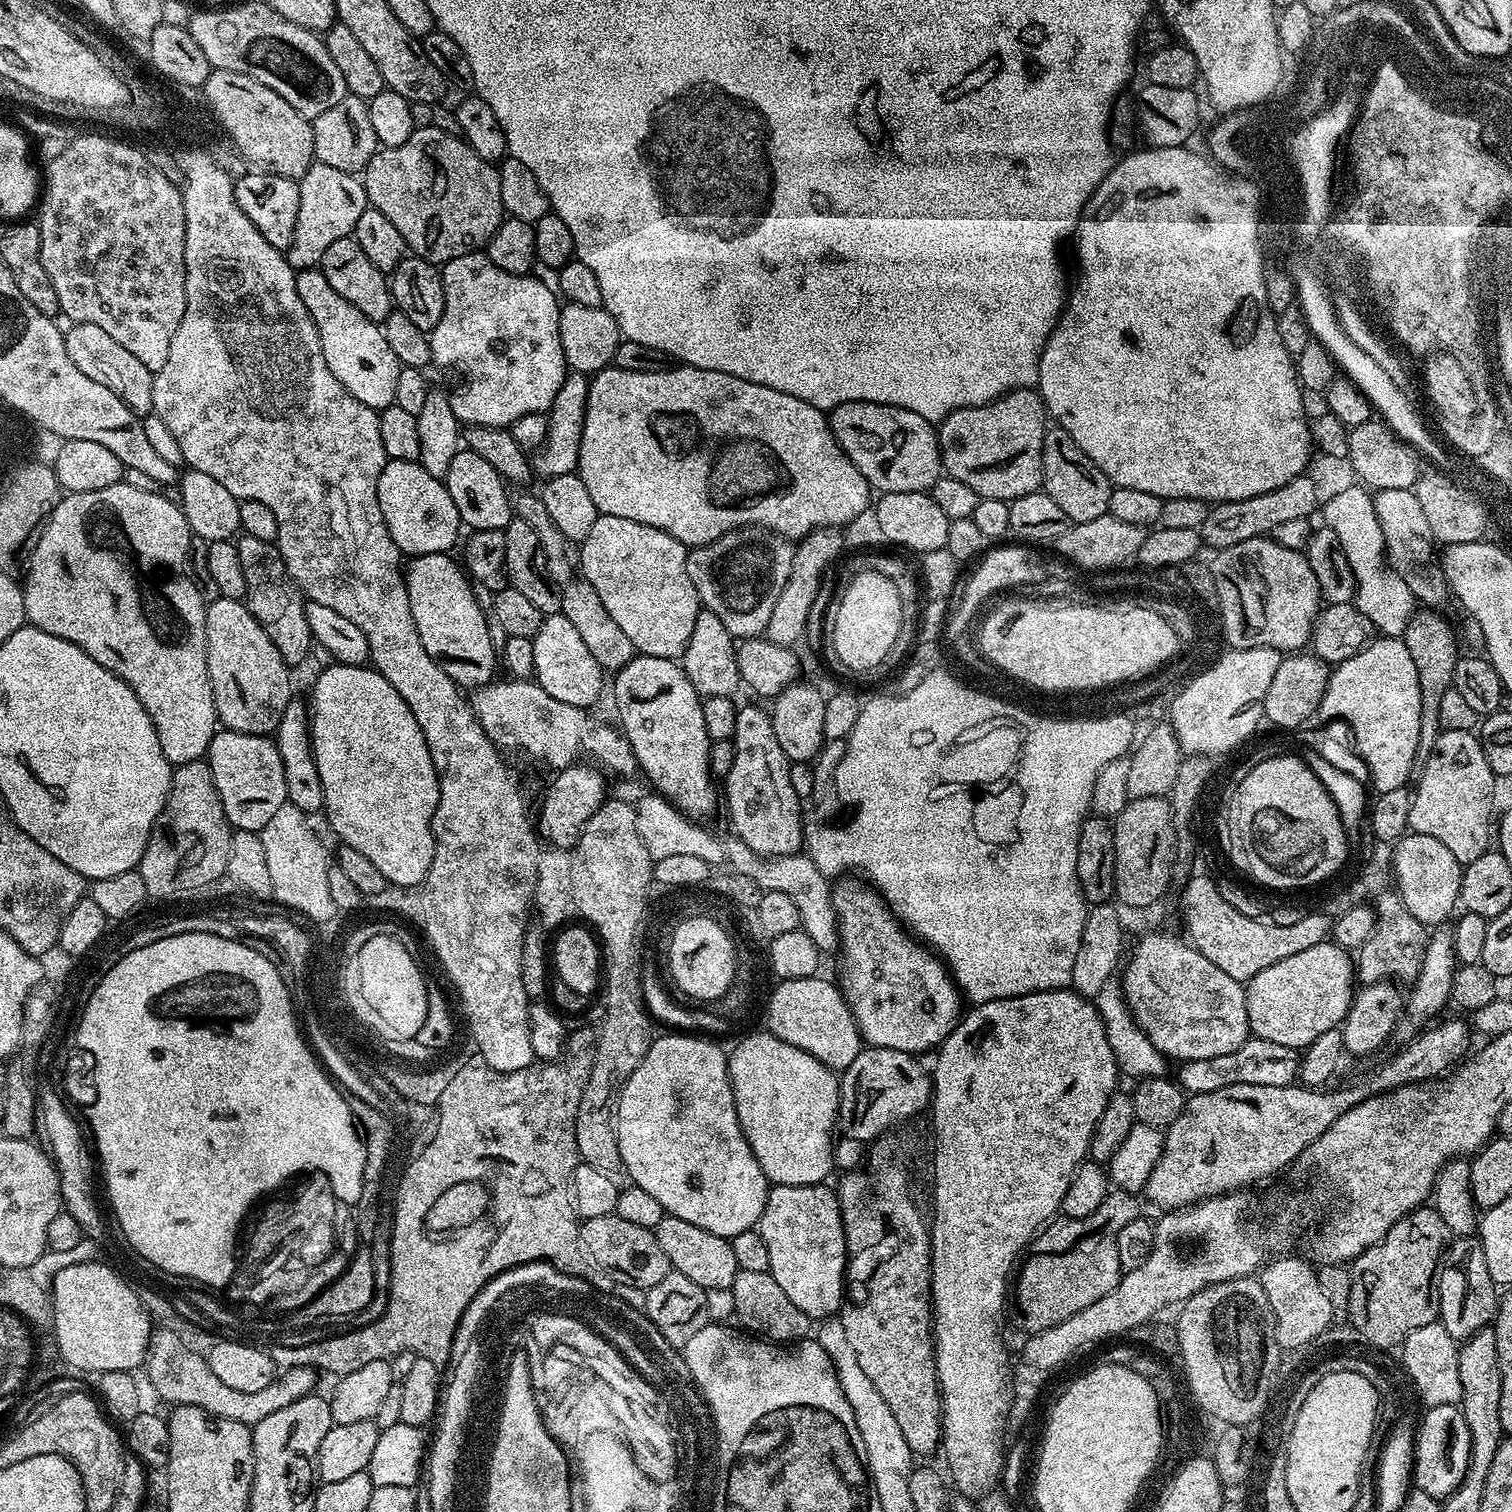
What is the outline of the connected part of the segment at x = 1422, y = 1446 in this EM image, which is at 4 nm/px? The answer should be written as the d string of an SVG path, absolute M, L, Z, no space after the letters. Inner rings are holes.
M1455 1404L1434 1406L1425 1411L1415 1431L1414 1484L1419 1491L1443 1501L1460 1485L1470 1462L1470 1430Z

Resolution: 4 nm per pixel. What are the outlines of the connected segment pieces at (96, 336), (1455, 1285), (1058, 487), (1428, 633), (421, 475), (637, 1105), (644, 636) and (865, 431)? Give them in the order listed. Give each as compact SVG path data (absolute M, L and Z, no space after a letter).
M73 323L71 327L72 329L64 332L66 354L70 354L70 362L74 362L74 366L78 366L82 374L86 374L86 378L94 378L94 382L114 390L114 394L118 394L118 398L122 398L122 402L126 402L126 406L136 416L143 418L151 413L154 373L142 366L136 355L130 354L130 350L114 342L114 338L110 338L110 334L106 334L106 330L101 330L99 326Z
M1456 1238L1445 1248L1434 1285L1438 1301L1438 1323L1446 1326L1446 1334L1463 1342L1478 1330L1489 1327L1496 1319L1498 1286L1486 1270L1486 1254L1476 1238Z
M1052 426L1045 431L1042 442L1042 470L1044 471L1044 483L1042 490L1058 502L1058 507L1066 514L1066 518L1072 524L1084 523L1092 518L1107 513L1110 494L1113 484L1108 481L1106 474L1082 454L1078 442L1066 434L1066 430L1059 426Z
M1420 610L1413 620L1407 621L1403 641L1410 650L1410 658L1414 658L1414 670L1418 670L1418 686L1420 687L1420 729L1418 730L1418 750L1414 754L1413 773L1420 773L1430 762L1430 754L1434 750L1434 742L1438 742L1441 734L1438 722L1438 709L1446 690L1452 688L1452 679L1456 669L1458 651L1456 652L1456 632L1448 620L1440 617L1436 610Z
M389 460L378 478L378 502L382 518L390 530L390 538L405 557L422 554L451 553L461 539L462 521L454 498L443 480L434 478L414 460Z
M676 1034L680 1036L657 1035L648 1052L642 1058L642 1062L630 1074L630 1078L624 1083L618 1093L620 1109L614 1112L614 1127L618 1138L618 1150L620 1151L620 1163L623 1171L628 1171L628 1180L636 1184L642 1190L654 1197L657 1202L662 1202L665 1213L674 1218L682 1218L682 1222L691 1222L693 1226L699 1226L702 1230L710 1230L710 1234L734 1237L746 1230L756 1228L762 1218L762 1210L766 1206L770 1181L764 1177L762 1166L758 1166L758 1158L750 1150L750 1146L744 1137L742 1126L738 1122L738 1110L734 1106L734 1090L728 1077L728 1057L725 1049L720 1049L715 1044L715 1039L705 1038L700 1034Z
M597 515L594 526L590 529L590 534L586 534L586 538L580 544L582 574L586 574L586 582L590 582L590 586L594 586L598 598L602 598L602 606L606 606L606 614L610 614L610 618L614 618L614 622L618 622L622 634L626 634L626 638L630 638L633 649L639 655L675 661L679 661L684 655L686 646L690 642L690 634L694 634L694 622L698 622L698 614L702 611L698 590L694 588L694 582L690 580L688 573L688 554L689 549L686 545L670 538L670 534L666 534L654 526L642 526L642 522L630 522L630 518L614 518L613 516Z
M855 400L831 409L828 425L838 446L877 493L928 492L942 474L937 429L933 421L914 414L914 410Z

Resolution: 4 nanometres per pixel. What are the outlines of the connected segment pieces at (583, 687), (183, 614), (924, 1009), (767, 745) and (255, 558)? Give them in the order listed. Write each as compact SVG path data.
M559 614L545 616L538 634L532 637L534 646L534 679L537 684L558 702L566 702L570 706L591 709L592 703L600 696L600 691L606 688L606 673L594 662L594 654L578 630L571 624L570 618Z
M123 482L106 486L106 490L70 492L61 495L56 504L56 517L48 532L45 532L40 548L37 548L28 583L27 623L38 630L46 630L46 634L54 634L58 638L66 638L66 642L74 642L74 646L86 650L86 654L90 654L90 658L94 658L98 666L106 666L106 670L110 670L115 676L126 681L130 690L134 690L138 702L142 702L146 714L150 714L154 722L154 730L158 734L158 742L166 754L168 763L173 766L201 759L207 753L210 742L218 731L214 694L208 677L206 658L206 618L204 617L206 602L198 594L194 582L190 582L188 577L188 545L193 539L192 533L188 531L183 508L175 499L167 500L160 492L138 490L138 486L130 486Z
M841 879L832 889L832 905L836 908L836 930L840 934L840 980L838 987L844 994L848 1009L856 1019L861 1037L871 1047L902 1050L921 1054L944 1043L962 1019L962 993L952 979L947 963L927 944L916 939L905 925L897 920L883 896L867 883Z
M748 704L737 707L736 710L736 725L734 726L734 734L731 738L732 742L732 765L728 771L728 775L722 780L722 800L728 803L728 816L732 819L732 828L735 837L746 842L748 846L759 856L774 857L774 856L795 856L804 848L804 833L806 831L806 820L800 817L800 804L802 804L802 797L794 794L794 785L790 782L790 770L792 764L786 758L786 754L782 750L782 746L778 746L778 737L774 735L774 726L772 725L772 718L767 707L759 708L756 704Z
M241 535L235 541L238 558L242 558L242 574L246 574L246 603L250 614L258 618L258 626L266 630L270 642L278 646L278 654L288 663L289 669L296 667L314 652L314 641L310 622L306 622L304 609L306 597L282 562L282 554L271 540Z

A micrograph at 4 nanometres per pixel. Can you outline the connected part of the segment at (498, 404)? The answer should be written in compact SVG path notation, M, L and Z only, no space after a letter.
M483 251L462 254L462 258L454 258L449 264L443 265L442 275L444 277L444 313L438 322L438 326L430 334L432 359L435 367L453 368L464 379L456 389L451 389L448 397L450 406L456 417L459 418L461 425L474 428L508 428L515 420L522 418L522 414L547 413L548 409L552 407L554 398L558 398L558 390L562 390L562 382L567 378L570 371L562 350L562 338L560 337L560 309L562 304L557 293L548 290L542 282L531 274L515 276L514 274L500 272L498 266L494 266L494 262L490 262L490 258Z

